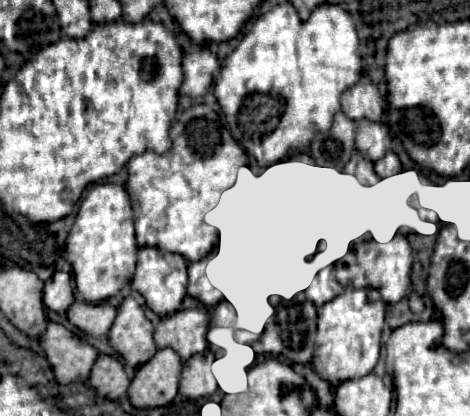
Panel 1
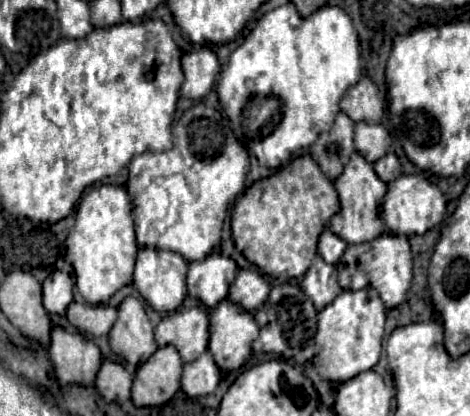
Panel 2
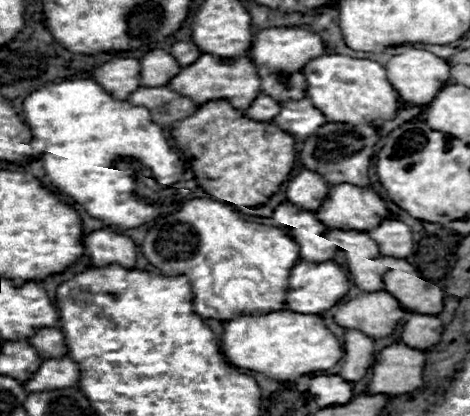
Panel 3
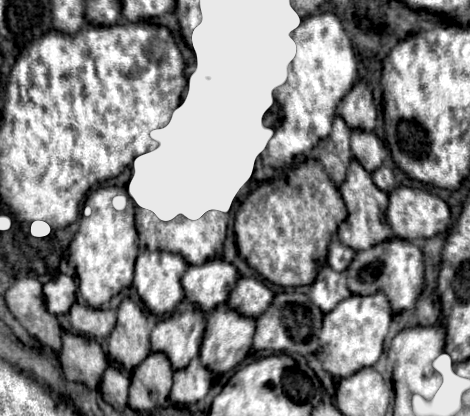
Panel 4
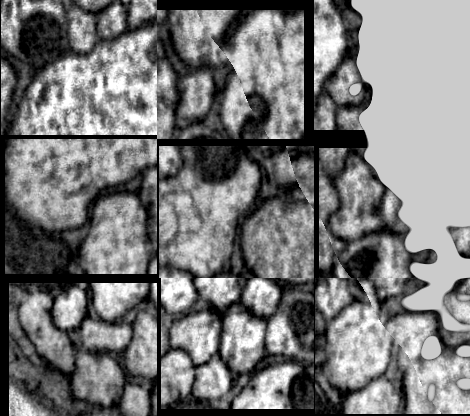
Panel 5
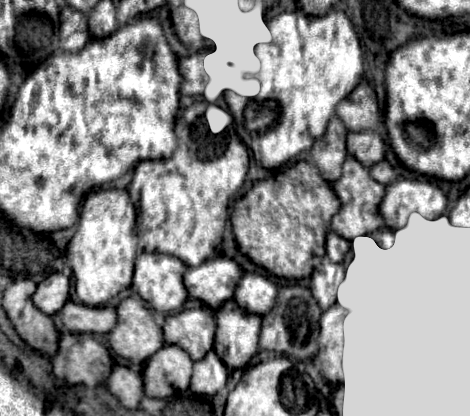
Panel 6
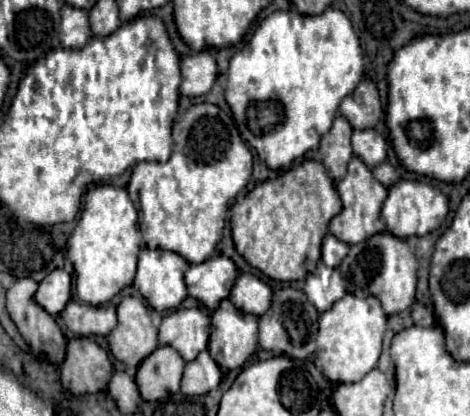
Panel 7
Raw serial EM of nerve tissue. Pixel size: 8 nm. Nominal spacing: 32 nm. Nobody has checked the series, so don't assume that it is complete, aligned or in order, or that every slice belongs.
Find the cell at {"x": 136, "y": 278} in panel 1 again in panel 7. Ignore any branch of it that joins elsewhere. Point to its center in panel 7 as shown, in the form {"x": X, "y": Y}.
{"x": 160, "y": 277}

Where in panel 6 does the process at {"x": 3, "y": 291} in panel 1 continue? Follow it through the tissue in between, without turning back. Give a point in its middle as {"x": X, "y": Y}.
{"x": 34, "y": 328}

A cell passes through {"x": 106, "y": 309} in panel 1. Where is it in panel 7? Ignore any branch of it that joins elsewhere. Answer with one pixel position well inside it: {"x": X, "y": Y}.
{"x": 83, "y": 320}

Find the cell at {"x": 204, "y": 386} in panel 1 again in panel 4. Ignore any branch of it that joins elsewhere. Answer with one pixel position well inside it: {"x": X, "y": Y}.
{"x": 190, "y": 386}

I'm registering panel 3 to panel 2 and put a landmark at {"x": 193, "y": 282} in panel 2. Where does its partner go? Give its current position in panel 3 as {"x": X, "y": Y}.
{"x": 320, "y": 254}

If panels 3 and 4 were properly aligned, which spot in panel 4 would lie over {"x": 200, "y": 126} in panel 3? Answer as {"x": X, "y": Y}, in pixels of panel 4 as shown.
{"x": 318, "y": 189}

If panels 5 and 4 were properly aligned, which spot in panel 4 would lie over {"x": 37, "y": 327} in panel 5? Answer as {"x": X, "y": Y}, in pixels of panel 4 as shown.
{"x": 28, "y": 311}

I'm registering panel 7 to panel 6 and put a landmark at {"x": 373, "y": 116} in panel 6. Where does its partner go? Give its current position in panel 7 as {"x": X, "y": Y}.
{"x": 376, "y": 113}

